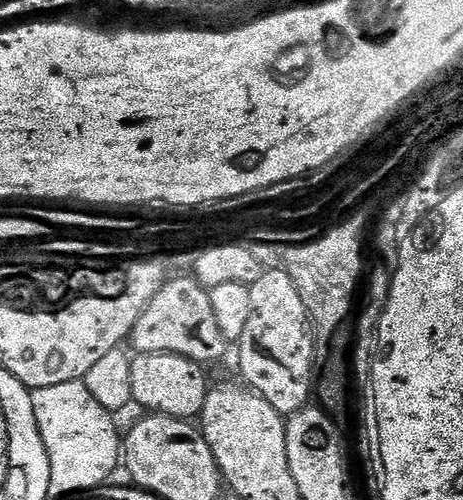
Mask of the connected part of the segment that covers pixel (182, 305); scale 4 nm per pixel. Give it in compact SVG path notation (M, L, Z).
M186 277L166 280L151 303L147 303L143 315L139 315L127 338L128 344L133 344L137 353L174 353L198 363L221 361L225 357L227 342L223 331L219 331L219 323L215 323L209 290Z

